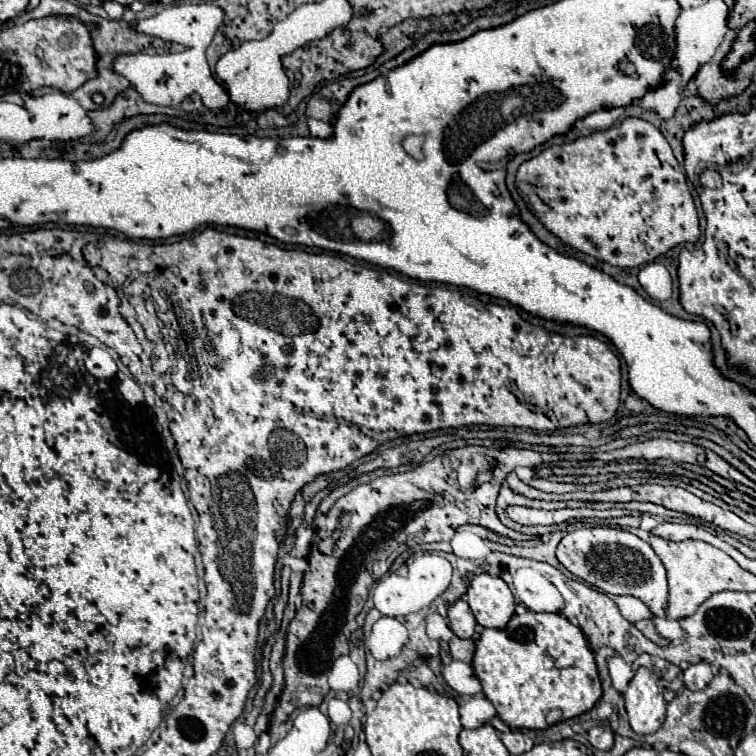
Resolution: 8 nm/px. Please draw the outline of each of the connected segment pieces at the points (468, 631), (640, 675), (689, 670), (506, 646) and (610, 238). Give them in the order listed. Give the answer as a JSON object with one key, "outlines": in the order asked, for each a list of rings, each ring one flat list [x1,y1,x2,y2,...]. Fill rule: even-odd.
{"outlines":[[[458,599,456,603,450,605,448,623,450,623,450,629,454,631,456,637,472,639,474,629,476,629,476,619,474,619,474,615,470,611,470,605,466,601]],[[640,667,626,693,626,713,630,727,640,733,648,735,662,727,666,719,666,701,664,701,664,687,660,679,646,667]],[[700,661,696,665,688,665,684,669,684,685,690,691,706,689,710,681,712,681,712,671,710,671,710,665,706,661]],[[526,611,514,615,504,629,484,629,476,641,472,667,482,683,484,695,496,707,498,717,516,729,546,729,562,719,572,719,590,711,602,697,596,661,582,631,558,613]],[[626,117,620,125,614,125,610,129,604,129,604,131,594,131,586,137,578,137,576,141,570,141,570,143,562,143,562,145,552,145,548,149,544,149,540,155,524,161,516,173,516,179,518,181,528,181,532,187,534,187,534,193,542,199,544,205,548,205,548,211,544,215,540,215,540,223,550,231,554,233,562,243,586,253,586,255,592,255,600,261,606,261,610,265,616,265,616,267,640,267,640,273,638,273,638,283,642,285,642,289,648,293,650,299,656,299,656,301,666,301,670,295,672,295,672,279,670,279,670,273,668,269,662,265,662,263,648,263,652,259,656,259,658,255,666,253,668,249,672,249,674,245,680,245,680,243,696,243,698,237,700,237,700,225,698,225,698,213,696,213,696,207,694,207,694,199,688,191,688,185,686,185,686,171,682,165,678,165,668,141,664,139,664,135,648,121,644,119,636,119,636,117]]]}

